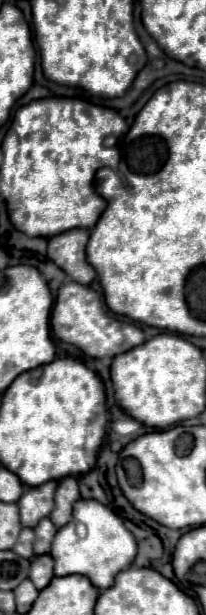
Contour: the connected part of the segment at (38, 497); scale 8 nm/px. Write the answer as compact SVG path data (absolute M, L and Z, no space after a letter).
M48 481L38 487L26 487L18 507L20 507L20 521L24 527L36 527L36 523L50 515L54 509L54 491L56 491L56 481Z

